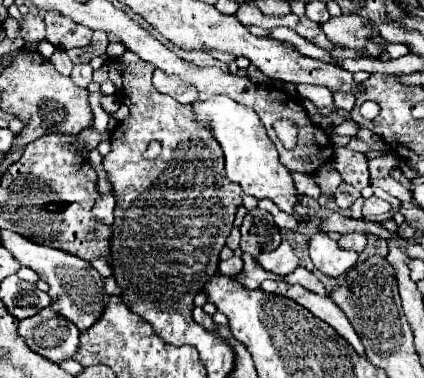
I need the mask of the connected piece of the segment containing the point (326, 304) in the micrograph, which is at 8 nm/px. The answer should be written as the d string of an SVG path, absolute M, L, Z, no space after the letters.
M270 279L262 283L262 289L268 293L276 293L276 295L284 295L288 299L294 299L296 303L300 303L302 307L306 307L312 315L316 315L318 319L326 321L330 327L334 327L360 355L364 355L364 347L356 335L356 331L352 329L350 321L346 319L346 315L342 313L342 309L326 295L318 295L312 293L308 289L304 289L302 285L288 285L282 279Z

